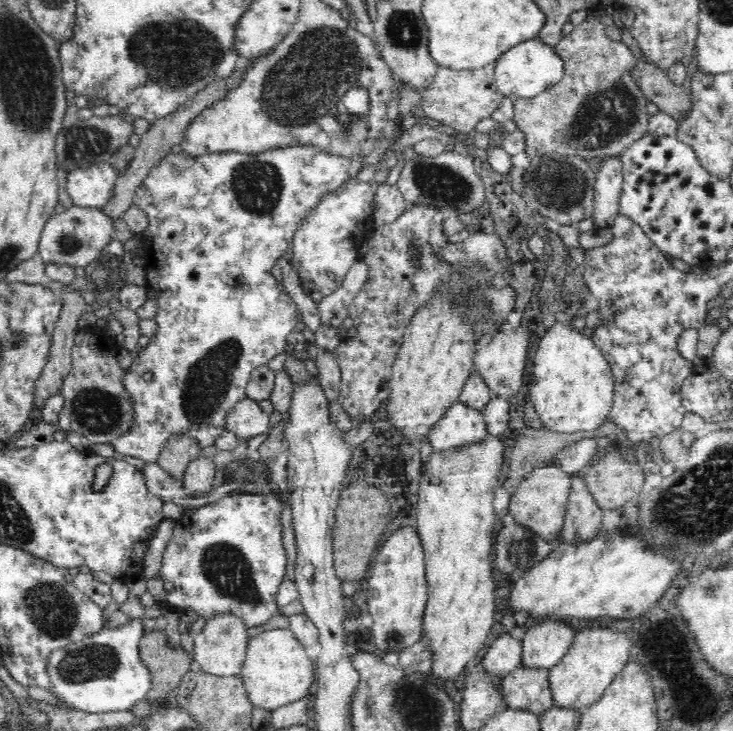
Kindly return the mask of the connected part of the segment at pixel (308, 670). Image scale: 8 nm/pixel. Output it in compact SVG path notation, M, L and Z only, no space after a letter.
M289 628L268 629L251 638L241 674L254 706L273 711L308 694L316 678L315 660L306 654L306 646Z

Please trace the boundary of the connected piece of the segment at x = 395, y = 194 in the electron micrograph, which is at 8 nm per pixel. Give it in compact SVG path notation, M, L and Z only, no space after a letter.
M385 181L379 183L375 196L374 216L372 216L375 226L394 222L408 206L397 184L386 184Z

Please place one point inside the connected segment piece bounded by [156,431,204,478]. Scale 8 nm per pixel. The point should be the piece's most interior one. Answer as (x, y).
(180, 449)

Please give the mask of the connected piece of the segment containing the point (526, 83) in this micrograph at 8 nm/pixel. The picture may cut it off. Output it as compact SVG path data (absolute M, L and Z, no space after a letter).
M538 39L526 40L518 46L504 52L495 65L495 78L498 89L504 96L516 100L518 98L532 98L550 86L558 84L565 76L565 66L562 57L552 45Z

